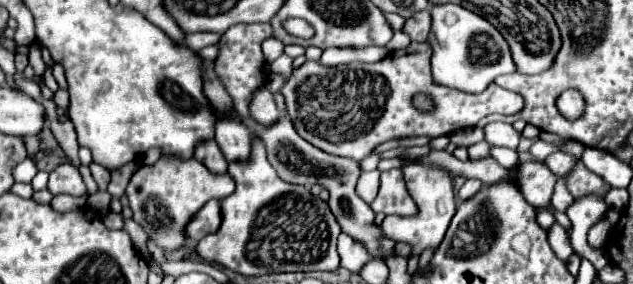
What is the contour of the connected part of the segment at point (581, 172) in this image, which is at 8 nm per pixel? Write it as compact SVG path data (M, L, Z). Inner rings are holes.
M578 163L578 167L574 169L574 175L566 177L566 183L568 183L568 189L574 195L574 199L588 195L588 193L600 193L602 195L610 189L610 185L606 185L602 177L588 171L582 163Z

